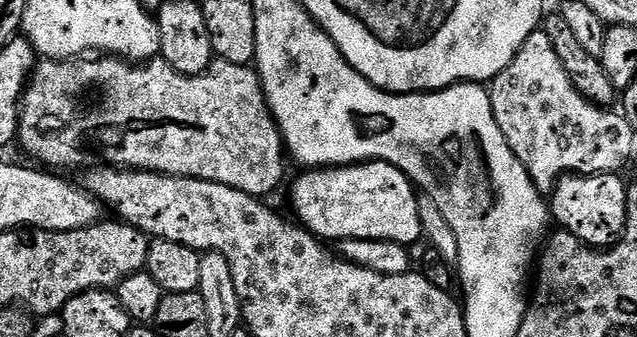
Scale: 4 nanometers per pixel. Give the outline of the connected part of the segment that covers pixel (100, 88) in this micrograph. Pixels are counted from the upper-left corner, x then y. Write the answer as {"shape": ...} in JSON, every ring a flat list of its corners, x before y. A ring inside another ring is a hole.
{"shape":[[113,54,73,60,43,59,22,94,17,143,22,144,28,155,35,156,39,165,62,170,58,168,91,163,90,140,102,147,102,156,106,159,103,161,107,165,133,168,136,172,159,172,162,176,191,176,197,180,220,182,259,198,270,198,266,196,281,186,288,165,282,131,266,104,262,79,257,71,245,64,219,59,215,59,204,74,195,76,172,70,172,66,161,58,138,63]]}

